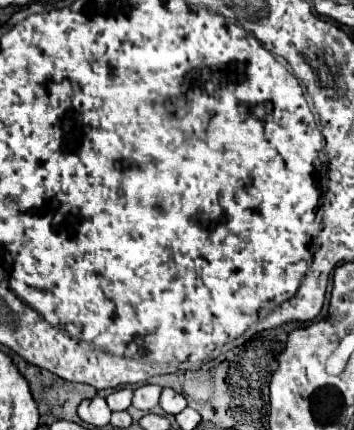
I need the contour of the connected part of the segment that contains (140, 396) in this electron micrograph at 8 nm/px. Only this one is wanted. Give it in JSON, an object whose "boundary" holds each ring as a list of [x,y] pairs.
{"boundary":[[[143,384],[143,386],[135,388],[135,392],[133,392],[133,406],[143,412],[149,412],[153,406],[157,406],[159,396],[161,396],[161,386]]]}

